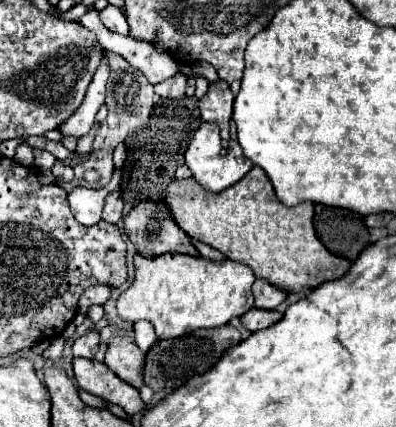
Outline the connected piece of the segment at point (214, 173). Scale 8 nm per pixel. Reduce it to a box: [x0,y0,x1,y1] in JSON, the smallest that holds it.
[186,124,252,192]

